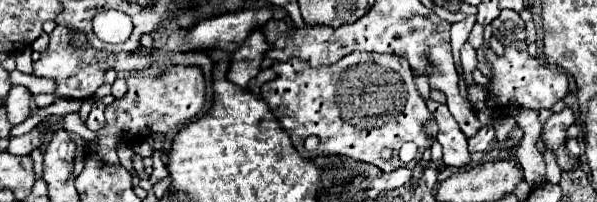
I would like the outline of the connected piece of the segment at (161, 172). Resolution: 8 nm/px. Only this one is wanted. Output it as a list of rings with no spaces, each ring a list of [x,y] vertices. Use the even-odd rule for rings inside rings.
[[[158,151],[152,155],[153,159],[153,173],[150,176],[150,181],[152,184],[157,183],[161,179],[168,176],[168,169],[165,167],[165,163],[163,161],[164,155],[161,151]]]

